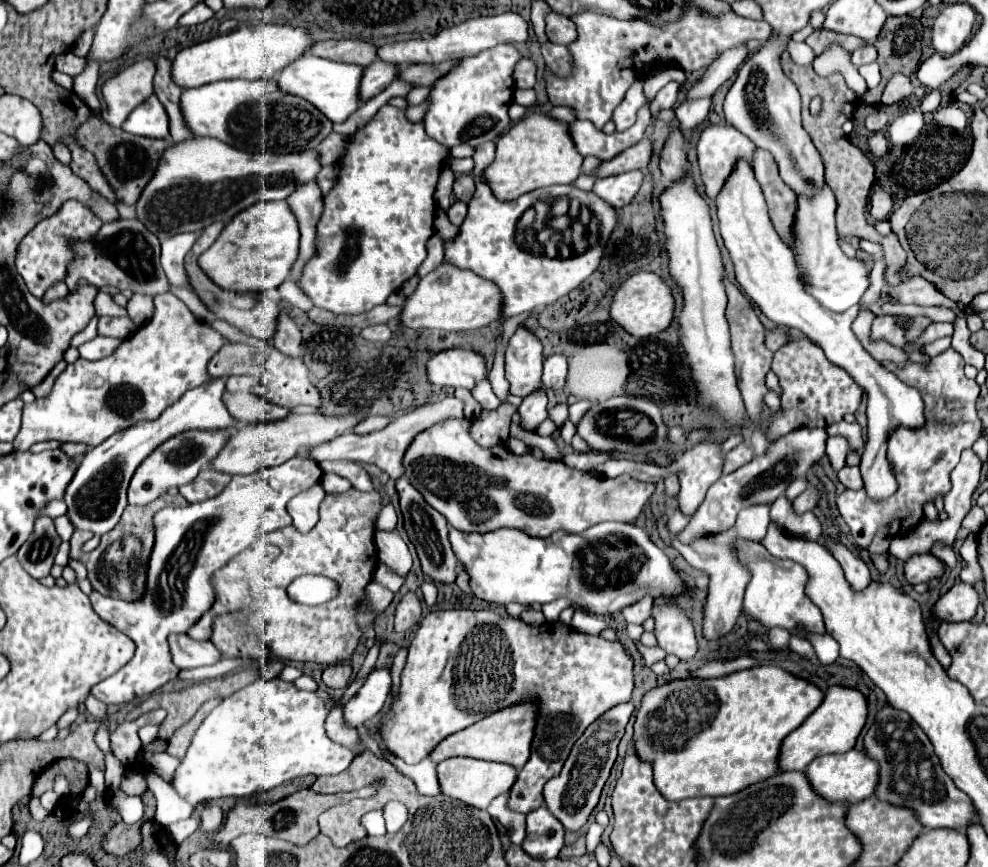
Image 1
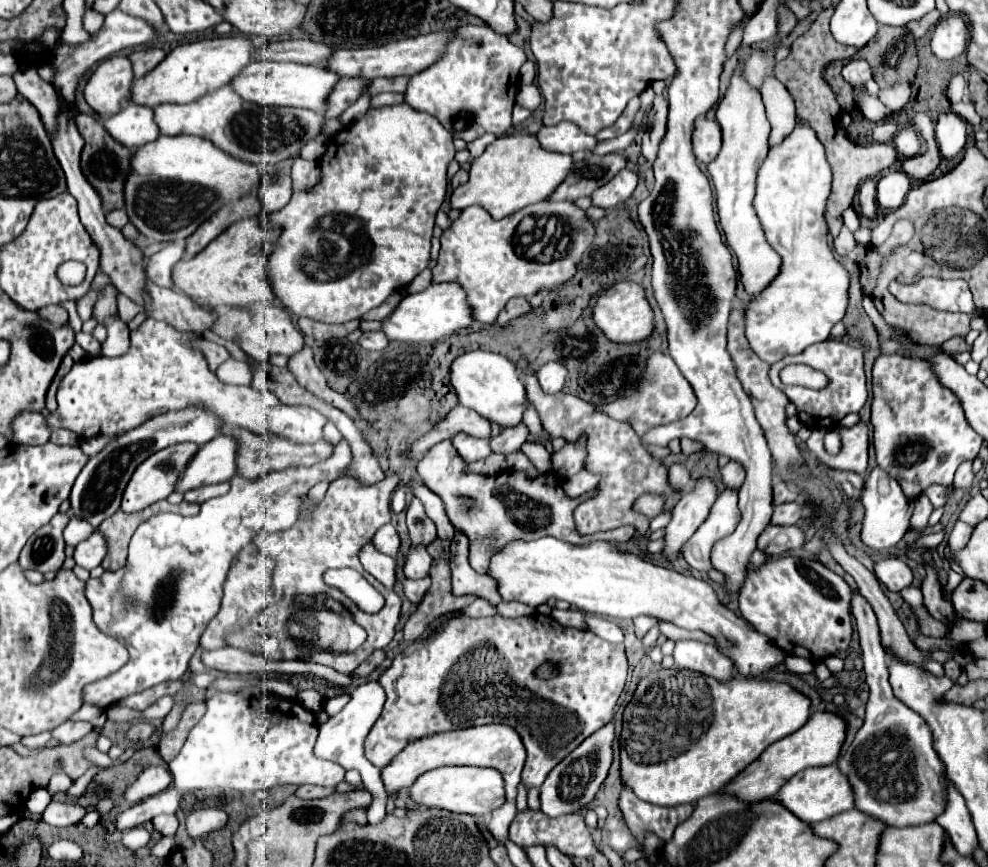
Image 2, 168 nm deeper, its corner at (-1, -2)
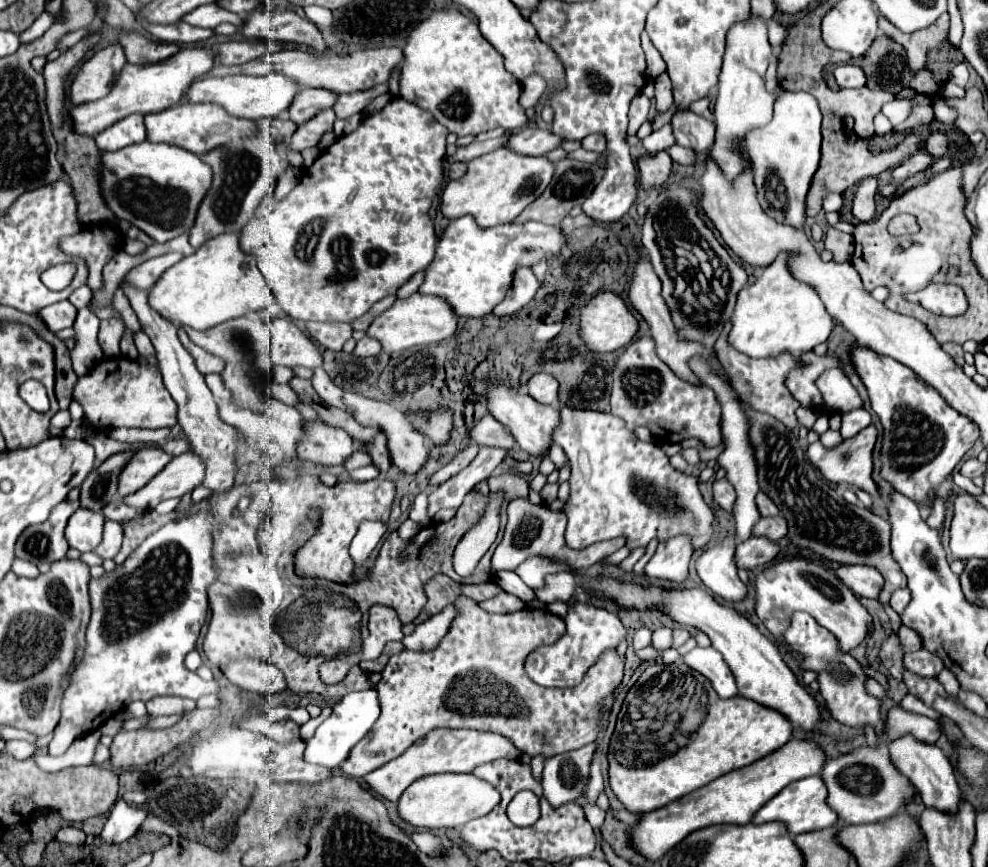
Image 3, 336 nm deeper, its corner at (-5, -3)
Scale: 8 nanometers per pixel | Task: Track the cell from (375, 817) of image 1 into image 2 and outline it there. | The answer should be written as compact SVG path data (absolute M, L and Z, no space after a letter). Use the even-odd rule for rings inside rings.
M379 681L361 683L359 687L353 689L351 701L343 707L343 711L337 713L335 717L331 717L327 723L319 725L319 739L317 739L317 745L315 745L317 757L335 761L335 763L343 765L345 769L357 769L361 773L361 779L363 779L365 787L373 793L373 803L369 805L369 811L367 811L369 823L381 823L383 817L385 817L385 805L387 805L387 793L385 793L385 787L383 787L383 781L381 781L381 769L371 765L363 755L365 739L367 739L373 723L379 717L379 713L383 709L383 703L385 703L385 691L383 691Z

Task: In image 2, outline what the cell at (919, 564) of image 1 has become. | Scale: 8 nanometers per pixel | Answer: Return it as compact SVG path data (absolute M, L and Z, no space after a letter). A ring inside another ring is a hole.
M897 557L877 561L875 575L891 591L903 591L905 587L909 587L913 583L913 569L903 559L897 559Z

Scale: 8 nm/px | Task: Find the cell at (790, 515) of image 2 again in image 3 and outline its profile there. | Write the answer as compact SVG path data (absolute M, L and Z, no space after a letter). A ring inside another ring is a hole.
M773 516L773 518L761 518L757 526L753 528L753 536L765 536L773 542L781 540L787 534L787 522L783 516Z

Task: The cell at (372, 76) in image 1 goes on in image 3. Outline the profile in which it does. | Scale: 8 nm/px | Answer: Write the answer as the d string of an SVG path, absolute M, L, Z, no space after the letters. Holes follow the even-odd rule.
M305 88L305 90L301 90L295 96L295 100L291 102L291 106L289 106L289 110L287 110L285 116L291 122L295 122L297 126L301 126L305 120L309 120L309 116L315 116L321 108L333 106L335 100L337 100L337 94L333 94L333 92Z

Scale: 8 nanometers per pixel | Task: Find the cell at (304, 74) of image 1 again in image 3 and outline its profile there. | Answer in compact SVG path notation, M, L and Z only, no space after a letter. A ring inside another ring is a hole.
M271 74L271 76L223 76L223 78L205 78L201 82L195 82L185 92L185 102L199 104L219 104L227 114L235 118L249 118L249 120L261 120L261 118L277 118L281 116L293 96L299 92L297 84L287 80L287 76Z

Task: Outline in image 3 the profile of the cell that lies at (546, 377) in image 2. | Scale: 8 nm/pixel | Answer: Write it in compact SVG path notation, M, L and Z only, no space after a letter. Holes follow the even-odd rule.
M535 374L527 382L529 396L541 404L555 404L557 402L557 380L549 374Z

